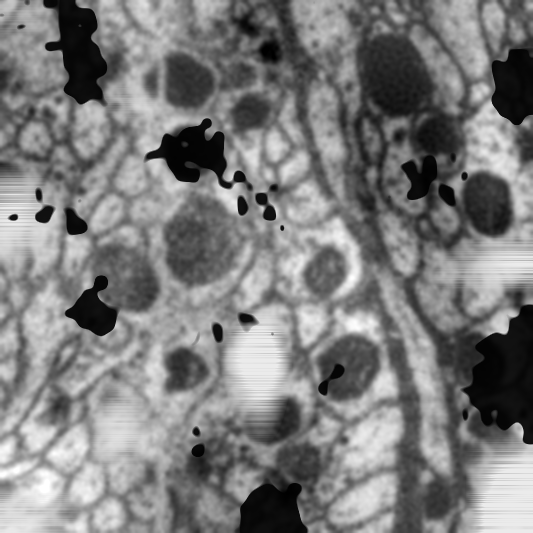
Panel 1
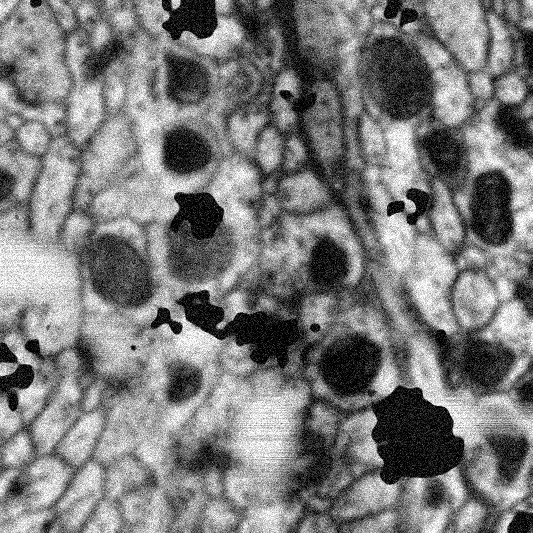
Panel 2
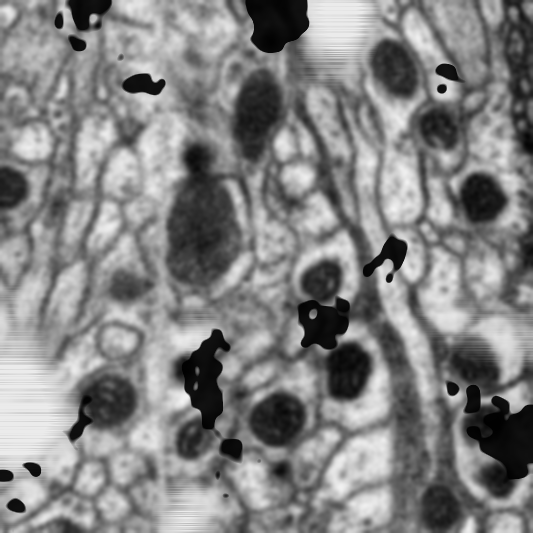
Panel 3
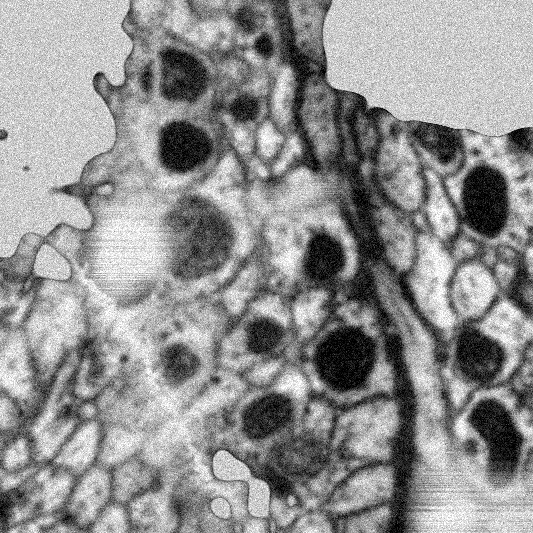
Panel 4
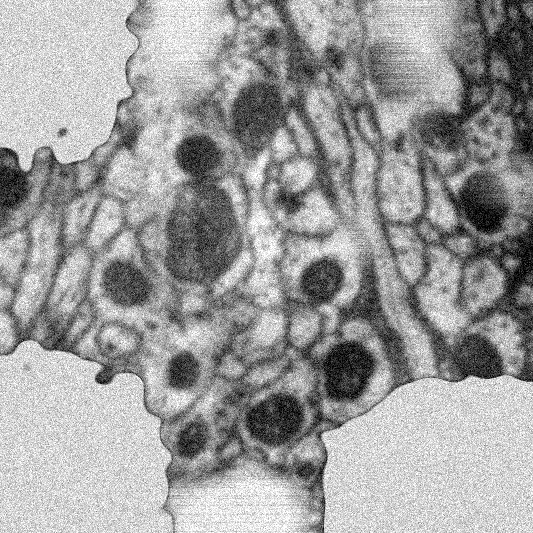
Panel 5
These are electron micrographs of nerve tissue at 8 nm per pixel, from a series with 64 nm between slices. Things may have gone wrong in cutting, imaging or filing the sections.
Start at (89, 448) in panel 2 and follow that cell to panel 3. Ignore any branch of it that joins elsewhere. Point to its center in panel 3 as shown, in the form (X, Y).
(59, 465)

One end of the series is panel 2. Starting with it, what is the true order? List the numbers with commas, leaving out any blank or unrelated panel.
2, 4, 1, 5, 3

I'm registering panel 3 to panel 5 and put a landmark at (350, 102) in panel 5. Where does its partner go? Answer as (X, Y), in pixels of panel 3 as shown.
(350, 102)

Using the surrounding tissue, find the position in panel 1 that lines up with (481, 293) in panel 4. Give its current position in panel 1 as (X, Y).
(486, 298)

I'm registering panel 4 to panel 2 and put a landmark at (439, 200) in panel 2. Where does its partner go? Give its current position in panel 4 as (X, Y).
(434, 195)

